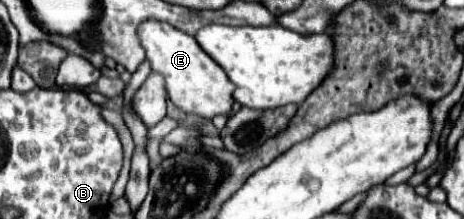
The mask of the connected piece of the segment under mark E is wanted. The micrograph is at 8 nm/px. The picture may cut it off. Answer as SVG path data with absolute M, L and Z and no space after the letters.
M145 21L139 29L139 39L147 53L151 69L165 77L167 95L177 109L181 109L183 113L197 115L201 119L213 119L215 115L231 115L231 107L235 103L235 85L229 81L225 71L197 45L195 37L179 33L169 23Z

